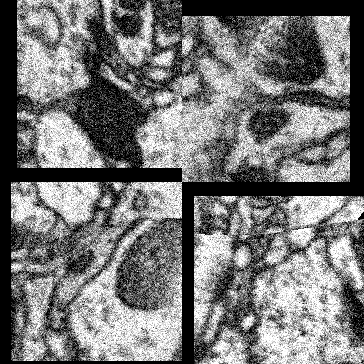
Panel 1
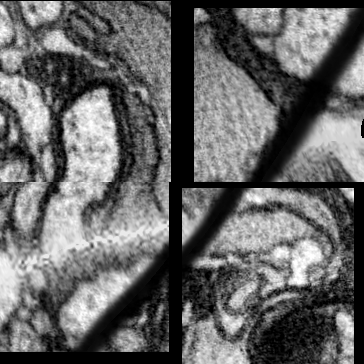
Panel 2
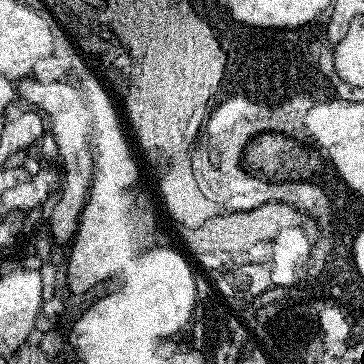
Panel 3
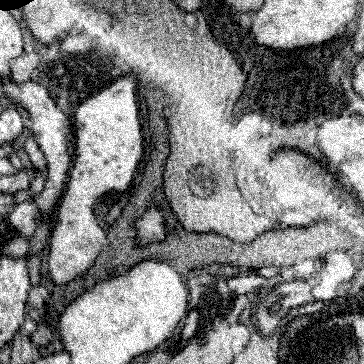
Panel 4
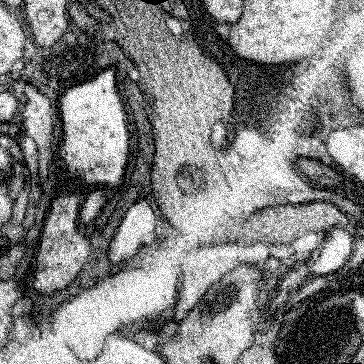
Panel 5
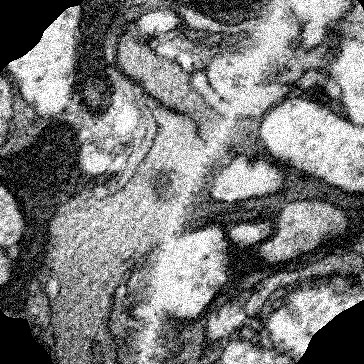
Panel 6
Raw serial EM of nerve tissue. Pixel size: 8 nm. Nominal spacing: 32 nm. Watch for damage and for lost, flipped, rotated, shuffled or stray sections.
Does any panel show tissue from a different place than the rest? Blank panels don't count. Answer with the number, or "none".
1

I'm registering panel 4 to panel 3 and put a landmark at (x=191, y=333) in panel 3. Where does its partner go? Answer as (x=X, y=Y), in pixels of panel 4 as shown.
(x=180, y=337)

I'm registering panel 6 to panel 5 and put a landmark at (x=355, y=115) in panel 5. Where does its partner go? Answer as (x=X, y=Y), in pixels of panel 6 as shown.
(x=18, y=105)

